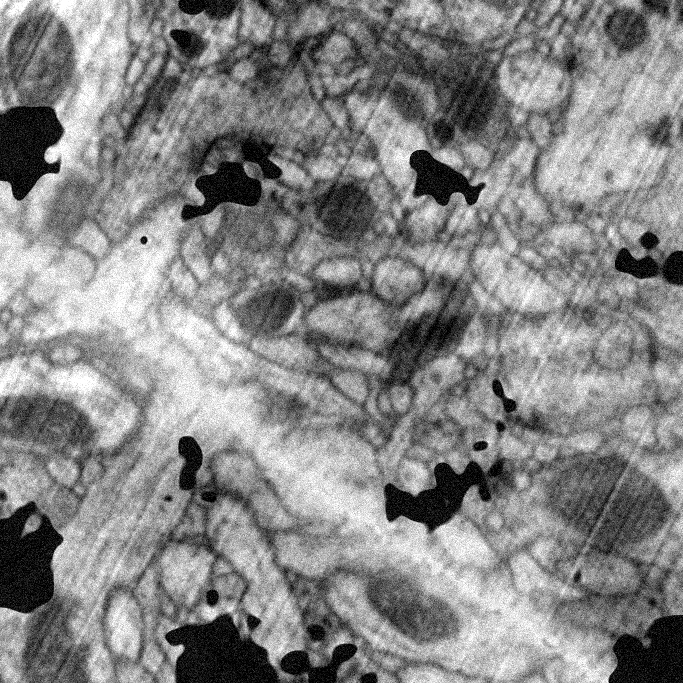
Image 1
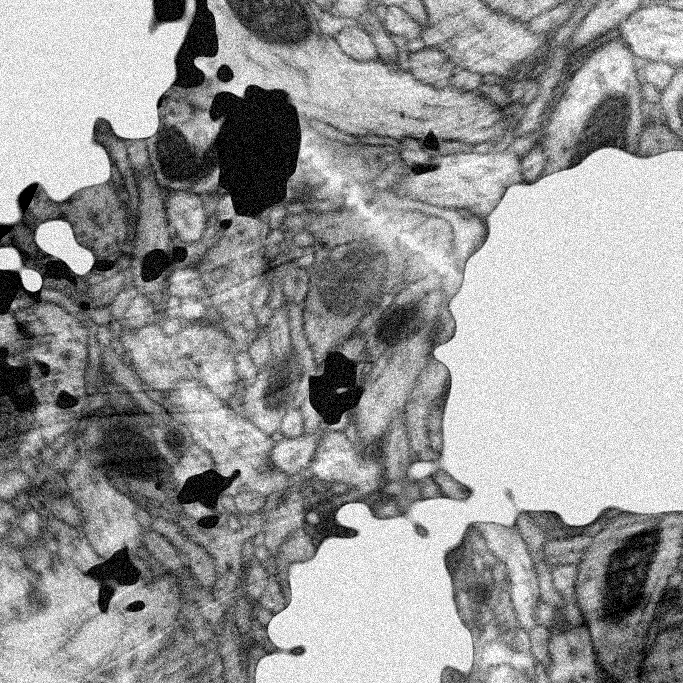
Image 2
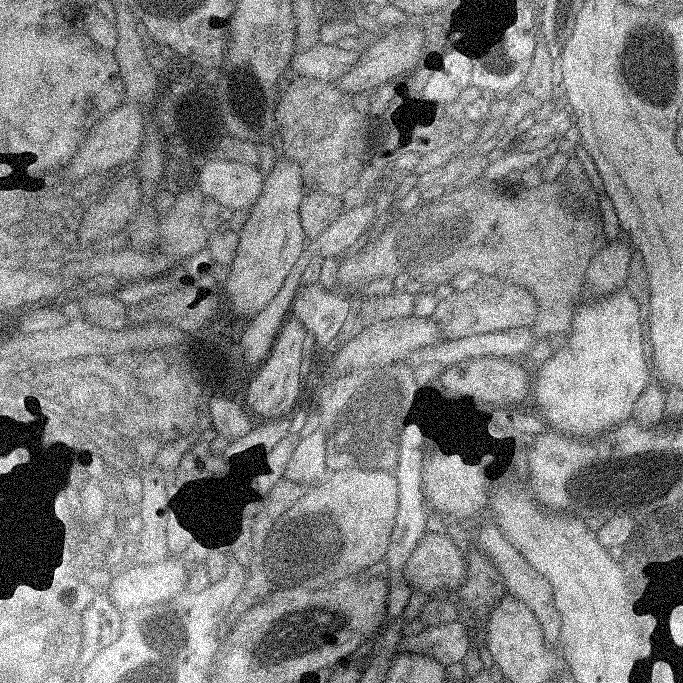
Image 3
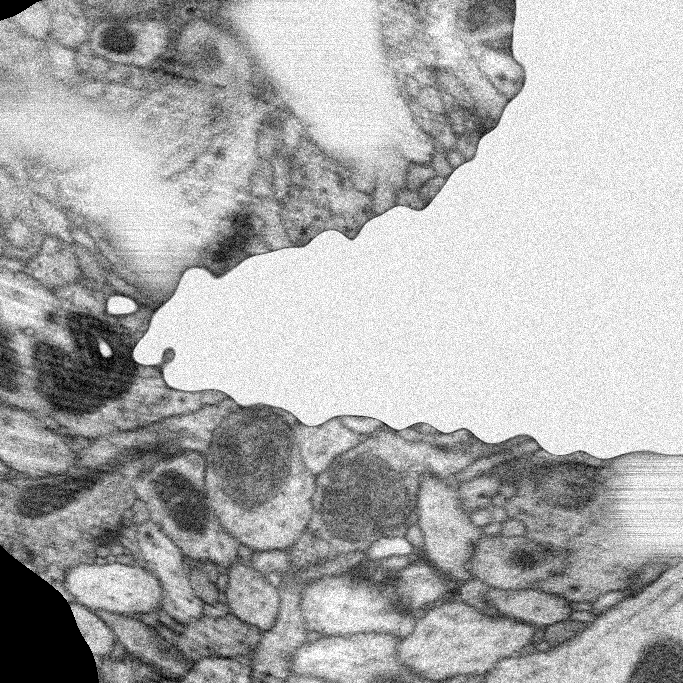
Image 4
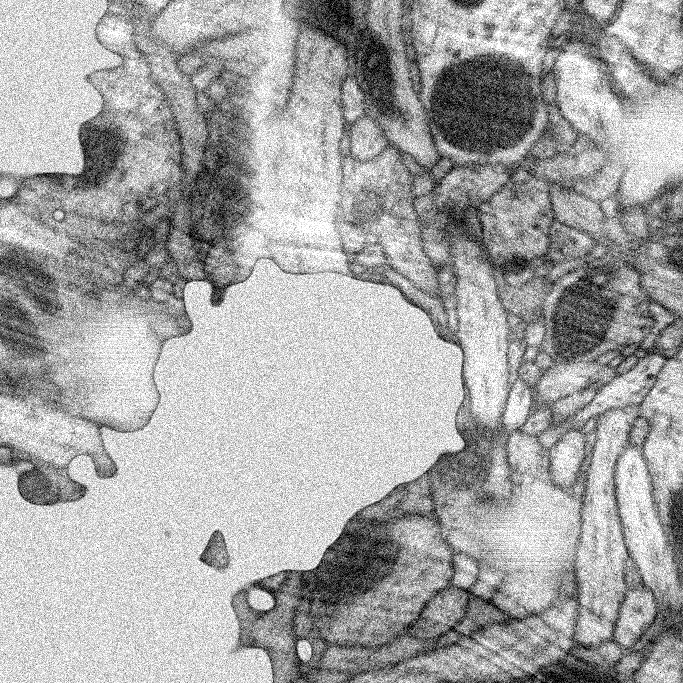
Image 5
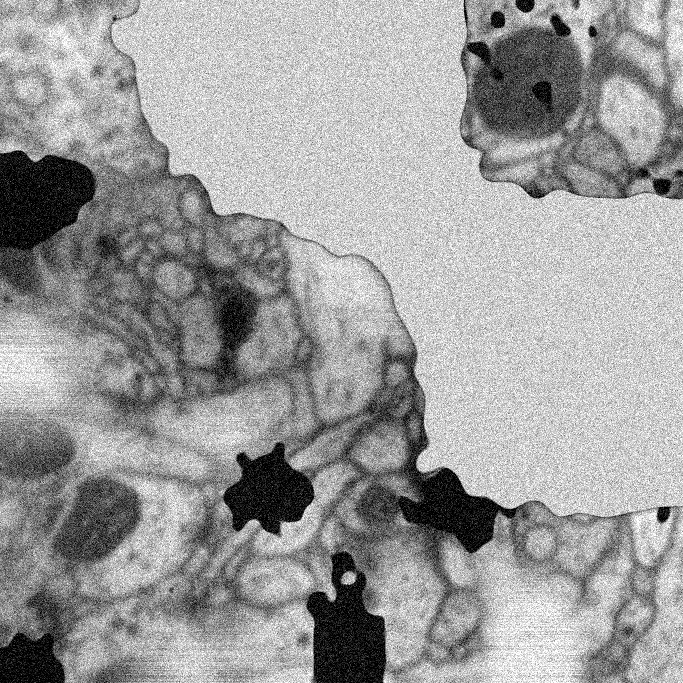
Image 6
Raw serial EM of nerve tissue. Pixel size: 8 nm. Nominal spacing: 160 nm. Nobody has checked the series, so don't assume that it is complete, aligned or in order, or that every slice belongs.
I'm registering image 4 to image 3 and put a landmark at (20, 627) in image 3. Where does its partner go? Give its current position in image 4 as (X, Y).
(12, 192)

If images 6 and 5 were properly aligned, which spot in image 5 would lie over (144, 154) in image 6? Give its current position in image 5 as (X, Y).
(121, 201)

